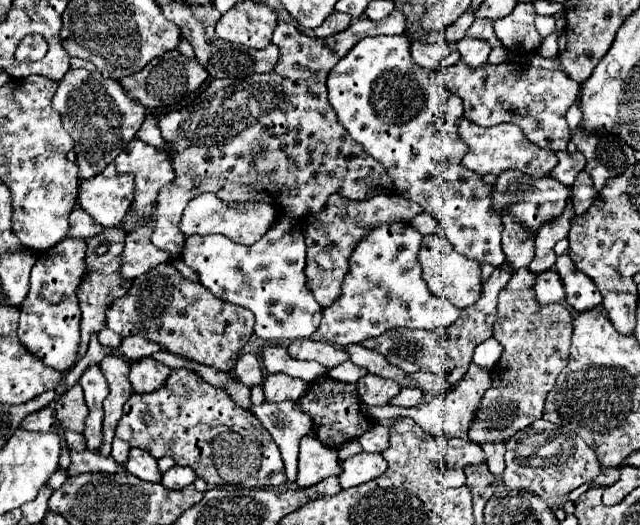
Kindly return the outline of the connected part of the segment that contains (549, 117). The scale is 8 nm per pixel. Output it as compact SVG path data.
M459 60L457 64L445 68L441 72L445 86L457 94L463 100L463 108L465 108L465 118L479 124L479 126L497 126L503 122L511 122L517 124L523 134L527 136L527 140L531 140L533 144L547 148L547 150L567 150L569 138L571 138L571 130L567 126L565 114L569 110L569 106L575 102L577 94L579 94L579 84L575 80L571 80L565 72L559 70L545 70L545 68L519 68L511 62L505 64L483 64L479 68L467 68L467 64L463 64L463 60Z

